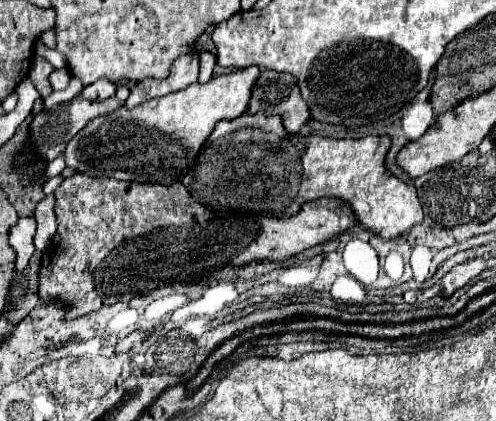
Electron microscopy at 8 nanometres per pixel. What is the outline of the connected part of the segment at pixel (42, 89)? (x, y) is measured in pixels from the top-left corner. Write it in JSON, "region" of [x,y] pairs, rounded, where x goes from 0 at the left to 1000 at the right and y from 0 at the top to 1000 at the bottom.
{"region":[[[69,138],[60,185],[65,185],[73,214],[81,219],[81,228],[101,228],[105,223],[105,204],[101,204],[101,190],[97,190],[101,176],[105,176],[101,147],[93,147],[89,138]]]}

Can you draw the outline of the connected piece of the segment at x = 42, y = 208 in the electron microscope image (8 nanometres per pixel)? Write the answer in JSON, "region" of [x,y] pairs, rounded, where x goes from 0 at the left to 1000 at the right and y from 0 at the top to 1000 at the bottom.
{"region":[[[97,461],[77,489],[73,489],[73,527],[77,527],[77,546],[73,546],[73,565],[69,565],[69,580],[73,580],[73,594],[85,599],[101,570],[109,565],[113,556],[113,508],[109,508],[109,461]]]}

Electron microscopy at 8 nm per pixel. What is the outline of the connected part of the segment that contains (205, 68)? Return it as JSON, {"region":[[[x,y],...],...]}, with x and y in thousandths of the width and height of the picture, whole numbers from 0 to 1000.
{"region":[[[423,124],[403,126],[403,171],[399,195],[415,197],[427,185],[427,162],[435,157],[435,133]]]}

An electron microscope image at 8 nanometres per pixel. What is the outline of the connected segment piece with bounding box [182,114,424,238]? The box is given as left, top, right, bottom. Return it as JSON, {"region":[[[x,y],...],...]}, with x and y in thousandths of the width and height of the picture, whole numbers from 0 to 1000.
{"region":[[[492,271],[476,285],[448,285],[423,318],[399,366],[399,390],[367,428],[383,466],[427,499],[484,494],[512,508],[540,513],[593,513],[613,480],[677,466],[706,480],[722,513],[722,527],[758,551],[770,565],[798,565],[819,556],[831,537],[851,527],[851,480],[831,437],[810,432],[778,404],[778,366],[786,352],[786,323],[738,323],[738,328],[649,328],[649,323],[605,323],[585,318],[569,299],[565,276]]]}

